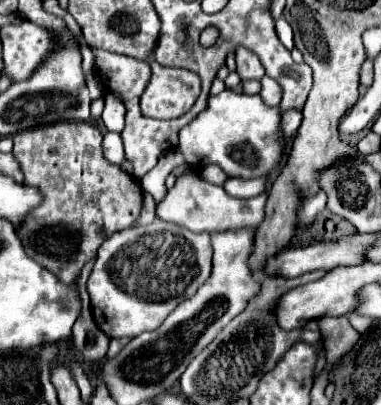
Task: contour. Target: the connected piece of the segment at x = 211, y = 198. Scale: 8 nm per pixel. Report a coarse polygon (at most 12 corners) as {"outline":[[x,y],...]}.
{"outline":[[196,173],[156,207],[194,233],[256,229],[266,193],[230,197]]}

